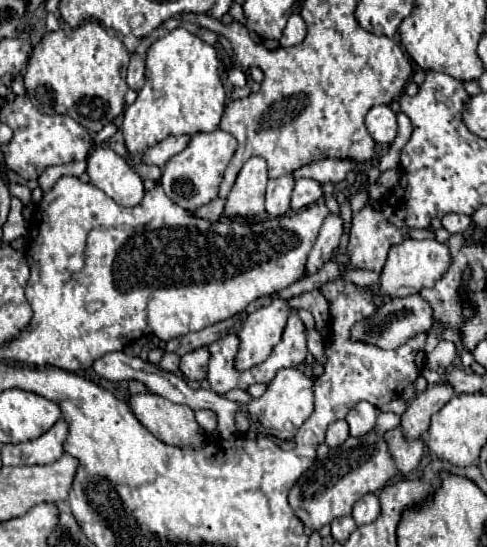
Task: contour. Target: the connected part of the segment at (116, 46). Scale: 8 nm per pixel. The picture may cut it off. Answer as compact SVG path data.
M85 22L85 24L81 24L79 28L65 28L65 26L63 26L63 28L59 28L57 32L47 32L47 34L41 38L41 42L33 48L33 54L31 54L31 58L29 58L27 72L25 72L25 90L27 90L29 100L35 104L35 108L37 108L39 112L43 112L43 114L69 114L75 122L79 122L79 124L85 126L91 134L95 134L95 132L99 132L103 126L107 126L109 122L113 122L113 120L125 110L125 92L129 89L125 76L129 59L130 54L127 52L127 48L125 48L125 44L121 42L121 38L109 36L109 32L107 32L103 26L99 26L99 24L95 24L95 22Z

